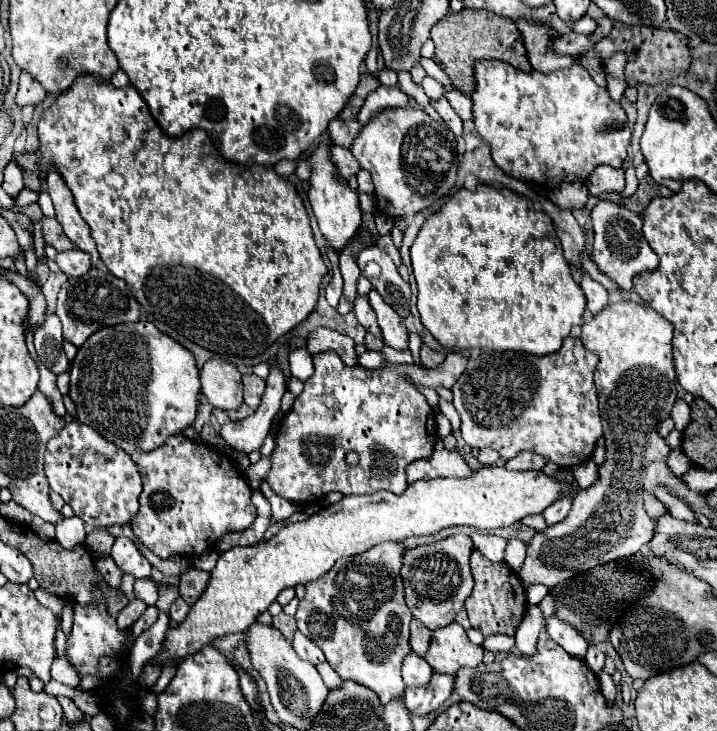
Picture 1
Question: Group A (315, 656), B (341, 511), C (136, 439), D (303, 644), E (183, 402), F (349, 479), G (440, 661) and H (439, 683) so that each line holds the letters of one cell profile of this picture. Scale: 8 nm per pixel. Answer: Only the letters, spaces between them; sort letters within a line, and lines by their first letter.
A D
B
C E
F
G
H

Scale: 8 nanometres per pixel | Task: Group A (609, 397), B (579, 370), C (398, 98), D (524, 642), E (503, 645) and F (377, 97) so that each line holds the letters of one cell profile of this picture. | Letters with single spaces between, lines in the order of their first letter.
A
B
C F
D
E

